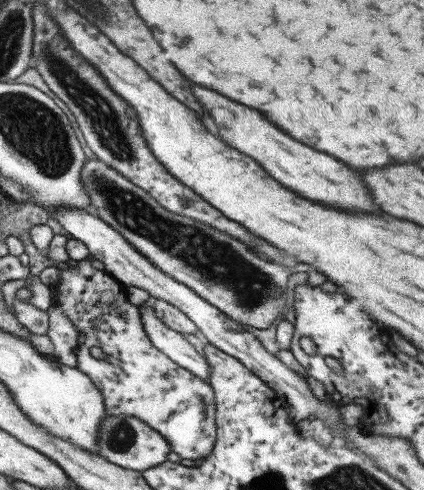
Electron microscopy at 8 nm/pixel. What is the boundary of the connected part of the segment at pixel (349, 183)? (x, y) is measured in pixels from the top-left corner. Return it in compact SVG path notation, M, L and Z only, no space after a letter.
M190 82L190 92L204 108L204 118L202 118L204 124L208 124L208 128L222 142L226 142L230 148L250 156L252 160L256 160L262 166L262 170L266 170L274 180L278 180L292 192L300 194L302 198L320 202L324 206L332 206L332 208L342 208L342 210L350 210L350 212L378 212L378 206L374 206L370 202L370 194L364 188L364 184L342 162L292 140L290 136L286 136L282 130L278 130L276 126L266 122L256 110L252 110L248 106L240 106L240 104L236 104L212 90L200 88L192 82Z

